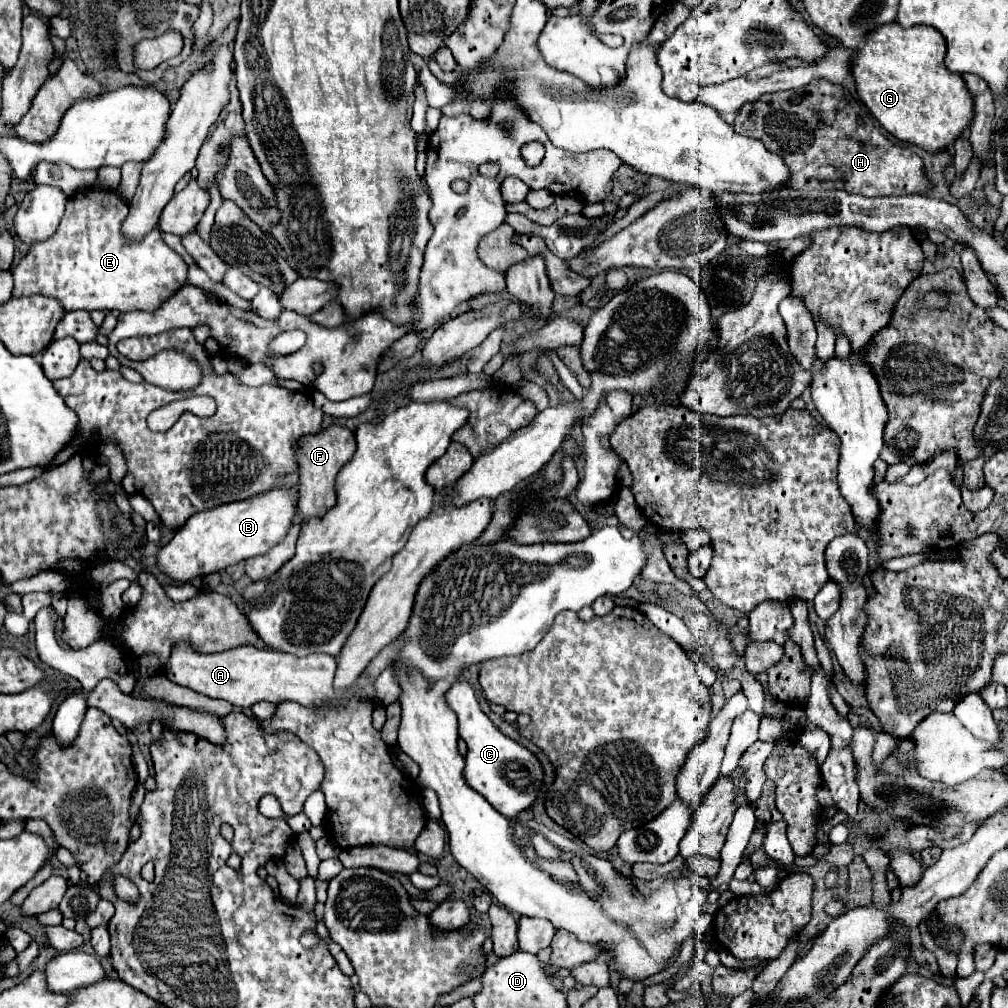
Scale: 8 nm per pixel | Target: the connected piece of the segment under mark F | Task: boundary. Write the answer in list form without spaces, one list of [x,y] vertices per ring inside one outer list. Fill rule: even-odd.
[[[331,426],[321,430],[313,436],[305,436],[299,444],[299,514],[303,520],[323,518],[327,510],[335,506],[337,492],[335,492],[335,478],[339,470],[353,458],[355,454],[355,434],[341,426]]]

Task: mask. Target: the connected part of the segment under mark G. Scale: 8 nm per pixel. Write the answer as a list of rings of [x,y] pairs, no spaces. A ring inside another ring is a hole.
[[[897,22],[883,24],[865,36],[861,50],[855,50],[851,58],[851,74],[857,84],[857,94],[879,120],[879,124],[891,132],[897,140],[915,144],[927,152],[937,152],[951,144],[973,120],[973,98],[967,92],[963,78],[947,72],[945,64],[945,44],[943,34],[931,26],[901,28]]]

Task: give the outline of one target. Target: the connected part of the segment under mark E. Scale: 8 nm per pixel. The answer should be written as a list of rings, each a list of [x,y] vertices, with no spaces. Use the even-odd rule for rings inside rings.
[[[89,188],[83,192],[77,192],[69,198],[65,216],[57,228],[57,232],[43,240],[31,244],[25,258],[19,260],[19,264],[11,270],[11,276],[15,280],[13,296],[31,296],[31,294],[43,294],[53,296],[61,302],[61,306],[71,310],[119,310],[119,312],[131,312],[131,310],[145,310],[151,312],[163,304],[167,296],[177,292],[187,280],[187,264],[179,254],[175,254],[159,236],[159,230],[151,230],[141,240],[127,240],[123,234],[121,224],[125,222],[125,216],[129,214],[129,206],[115,190],[101,190],[101,188]]]

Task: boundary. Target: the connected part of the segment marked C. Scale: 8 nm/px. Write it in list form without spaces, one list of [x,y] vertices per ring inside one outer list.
[[[459,676],[451,688],[445,692],[447,706],[459,718],[459,736],[467,742],[467,756],[465,756],[465,780],[475,788],[481,796],[497,808],[499,814],[507,818],[519,816],[523,810],[531,808],[541,792],[543,786],[543,766],[533,752],[529,752],[519,742],[505,736],[481,710],[475,688],[469,680]]]

